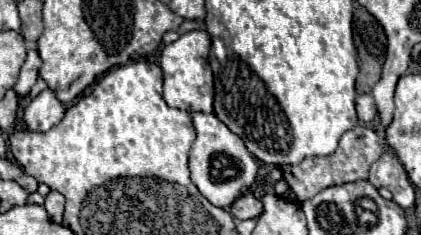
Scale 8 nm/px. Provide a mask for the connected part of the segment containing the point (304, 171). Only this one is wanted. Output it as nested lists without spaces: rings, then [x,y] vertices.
[[[354,126],[352,130],[344,132],[340,138],[340,144],[334,154],[330,156],[312,156],[304,158],[298,164],[288,164],[282,168],[282,176],[288,182],[290,190],[298,200],[308,200],[316,196],[320,190],[336,184],[346,184],[346,182],[356,182],[356,180],[366,180],[370,166],[382,156],[384,152],[384,142],[380,146],[380,138],[374,130],[366,126]]]

